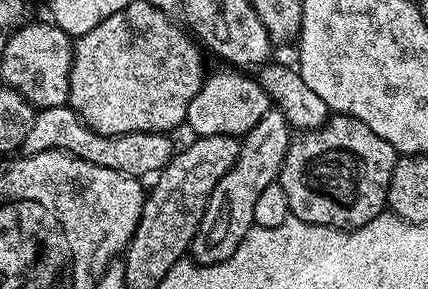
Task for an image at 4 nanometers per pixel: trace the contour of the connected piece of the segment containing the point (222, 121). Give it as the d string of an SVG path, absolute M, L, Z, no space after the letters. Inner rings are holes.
M230 71L234 73L214 73L211 72L203 81L200 91L188 103L188 111L186 112L185 124L190 125L191 134L207 137L208 135L228 135L229 137L241 138L248 131L252 131L252 127L256 127L256 123L260 123L260 119L264 119L264 115L272 107L270 96L263 91L253 76L245 77L245 72Z

